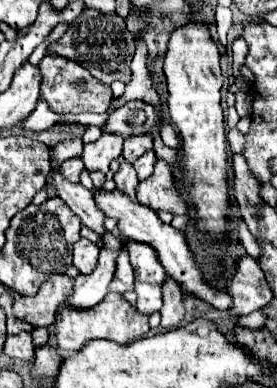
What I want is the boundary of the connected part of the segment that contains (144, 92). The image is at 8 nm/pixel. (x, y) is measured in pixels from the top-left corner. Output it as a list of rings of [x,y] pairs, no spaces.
[[[138,36],[138,44],[136,44],[136,54],[134,54],[134,60],[132,60],[132,80],[130,84],[126,86],[126,92],[122,98],[116,100],[116,106],[110,108],[110,112],[114,112],[118,106],[122,106],[124,102],[128,100],[146,100],[150,104],[157,108],[157,111],[161,113],[162,102],[160,96],[154,92],[152,88],[152,80],[148,76],[148,70],[146,70],[146,60],[148,60],[148,48],[144,44],[144,40]]]

